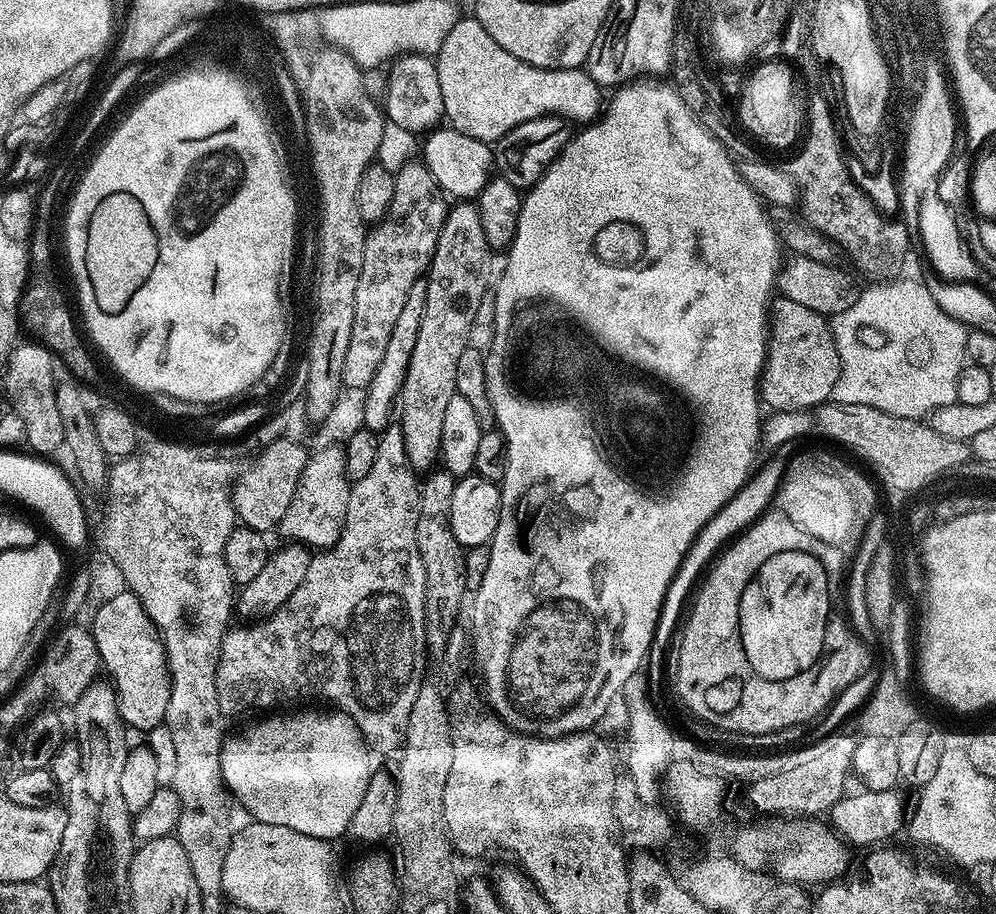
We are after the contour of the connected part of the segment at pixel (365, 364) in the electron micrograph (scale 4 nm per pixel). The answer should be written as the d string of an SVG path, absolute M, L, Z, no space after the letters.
M423 162L404 164L395 173L395 177L394 198L387 214L364 237L362 274L358 278L358 290L354 294L354 326L350 334L350 346L346 346L346 366L343 367L345 389L363 390L367 388L370 378L374 378L382 357L386 354L390 333L394 331L410 288L421 280L432 265L432 255L438 246L438 234L442 230L444 219L448 217L450 204L446 194Z

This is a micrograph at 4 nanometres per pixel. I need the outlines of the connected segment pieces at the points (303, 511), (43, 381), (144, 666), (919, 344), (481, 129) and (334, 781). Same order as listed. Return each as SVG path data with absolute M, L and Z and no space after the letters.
M339 443L328 444L325 448L320 448L317 452L313 451L309 455L306 466L302 470L302 478L298 478L298 490L291 500L286 514L282 514L282 522L278 526L278 532L288 536L289 541L301 542L312 550L327 550L333 548L338 542L342 526L346 522L346 506L350 502L352 484L346 474L346 458L344 449Z
M39 342L32 344L17 343L16 349L10 354L8 367L3 369L4 392L8 395L11 411L22 418L26 425L26 445L33 453L48 454L65 447L66 429L62 415L58 412L55 397L54 372L58 369L57 361L49 348Z
M127 590L110 598L110 602L99 605L95 611L96 617L90 622L90 629L98 646L101 665L112 674L110 680L116 689L120 717L129 729L137 728L141 734L147 734L164 724L166 706L170 706L172 675L168 672L168 654L164 649L164 640L160 637L160 629L150 619L140 599Z
M892 278L887 282L873 283L871 285L873 288L865 287L860 293L858 302L854 302L854 306L850 306L850 310L842 310L842 314L831 317L832 337L834 338L834 346L838 350L838 358L840 359L840 377L836 383L834 398L838 402L846 402L854 406L874 406L874 410L886 410L886 414L894 414L894 418L919 420L927 417L938 406L950 406L956 403L958 374L964 369L966 363L969 329L965 328L962 322L950 318L950 314L946 314L946 310L942 310L942 306L938 306L938 302L934 302L933 296L930 295L930 290L919 279L900 279Z
M461 18L442 42L440 51L434 56L438 72L439 85L442 88L442 100L445 103L444 115L447 123L462 134L475 140L495 142L503 138L514 126L522 126L522 122L530 122L543 116L561 116L564 120L584 126L595 121L601 115L601 85L595 84L588 77L583 67L550 70L530 66L530 62L522 62L522 58L514 58L510 50L502 50L490 34L475 18Z
M331 710L332 712L284 712L281 716L268 714L265 720L244 728L227 737L220 751L220 769L224 784L234 794L234 798L243 808L252 815L253 821L258 824L269 824L270 826L290 826L290 830L298 830L298 834L310 834L310 838L322 838L329 842L336 842L336 839L347 833L350 826L350 818L354 818L358 806L362 806L362 797L366 794L366 786L370 786L370 778L374 771L372 760L368 757L370 745L360 732L360 727L354 722L354 718L347 712Z

